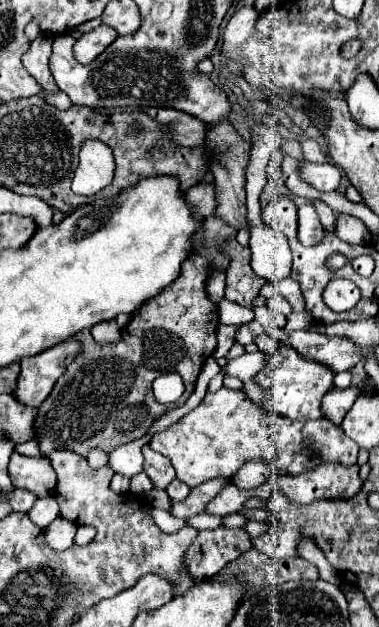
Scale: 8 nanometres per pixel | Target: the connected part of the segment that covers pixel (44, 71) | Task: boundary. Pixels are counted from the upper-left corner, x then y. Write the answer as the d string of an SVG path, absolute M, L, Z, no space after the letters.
M40 32L40 36L30 44L30 50L24 54L22 62L24 68L32 74L32 78L38 82L38 86L42 88L40 96L50 96L56 94L56 82L52 82L52 74L48 70L48 60L50 60L50 52L52 52L52 40L48 34Z

